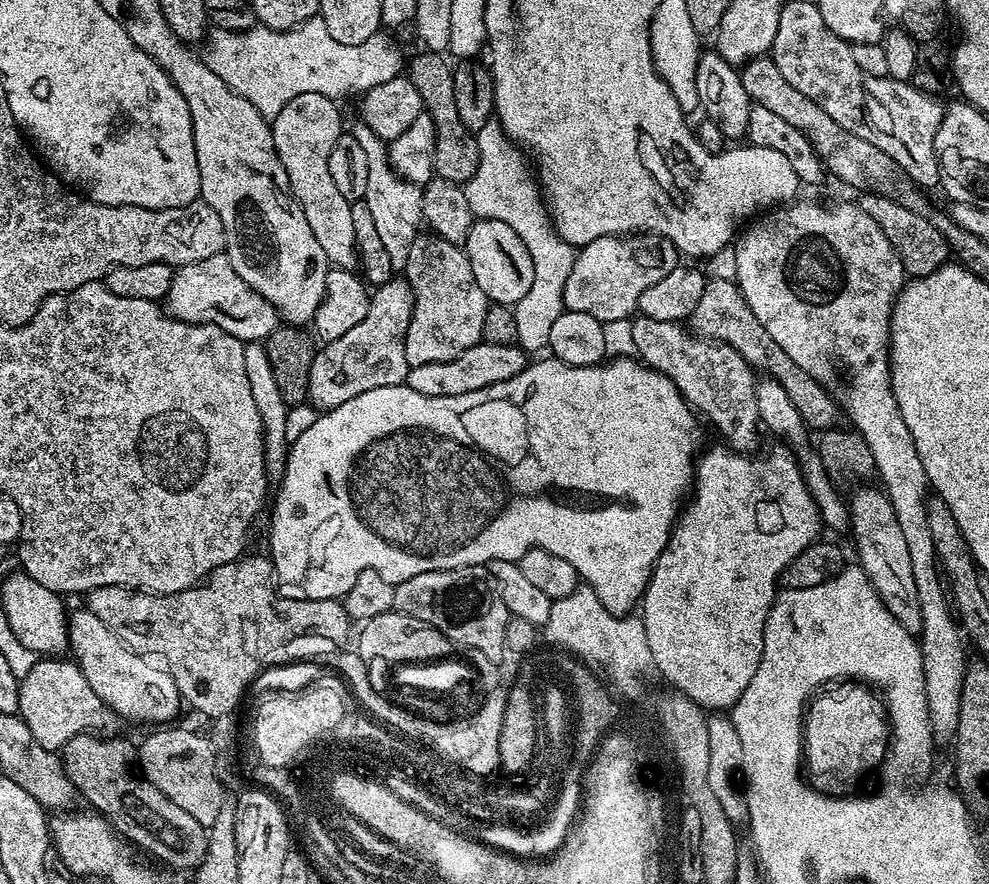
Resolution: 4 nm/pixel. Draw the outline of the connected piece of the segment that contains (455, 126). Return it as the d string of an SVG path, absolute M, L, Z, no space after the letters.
M420 50L407 65L406 72L413 86L424 100L425 109L431 113L433 126L436 128L436 145L434 146L433 166L435 175L441 180L449 180L461 186L470 178L474 178L474 170L478 170L478 142L476 134L466 130L465 124L458 118L454 104L453 65L444 61L445 57L438 52Z

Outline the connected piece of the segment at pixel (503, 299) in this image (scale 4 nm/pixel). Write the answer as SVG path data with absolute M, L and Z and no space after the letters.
M473 219L470 234L462 247L478 286L482 286L482 294L486 294L491 303L513 306L530 290L534 281L534 262L531 261L530 250L526 250L526 242L512 236L510 226L496 220Z

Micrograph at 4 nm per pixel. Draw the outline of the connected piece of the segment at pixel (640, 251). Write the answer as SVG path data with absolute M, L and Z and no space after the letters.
M632 234L627 238L603 236L594 242L583 245L575 253L573 269L570 276L566 278L563 290L563 307L569 312L590 314L590 318L598 318L605 326L612 326L615 320L626 319L625 321L627 321L639 309L642 293L650 290L650 286L654 286L654 282L666 278L666 274L670 274L670 270L674 270L676 267L678 267L678 253L672 244L660 243L640 234Z

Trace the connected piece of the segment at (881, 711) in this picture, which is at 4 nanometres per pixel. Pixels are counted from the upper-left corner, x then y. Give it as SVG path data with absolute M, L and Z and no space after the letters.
M840 682L824 691L806 708L802 729L802 768L808 783L817 792L825 796L847 796L859 789L856 787L860 779L871 768L873 771L883 764L890 743L888 714L883 699L863 683Z

